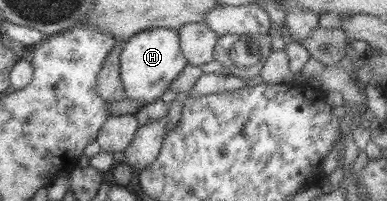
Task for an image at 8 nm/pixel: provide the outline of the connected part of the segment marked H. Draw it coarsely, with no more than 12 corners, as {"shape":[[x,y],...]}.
{"shape":[[149,28],[123,42],[120,79],[142,106],[188,63],[177,32]]}

